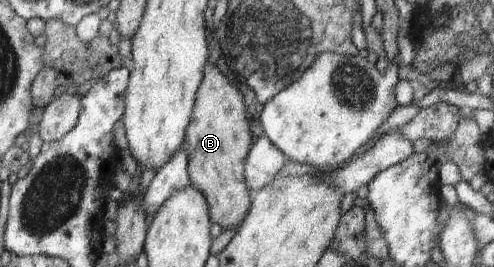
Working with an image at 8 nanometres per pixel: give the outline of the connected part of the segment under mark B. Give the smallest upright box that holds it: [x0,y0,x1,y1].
[185,62,253,231]

